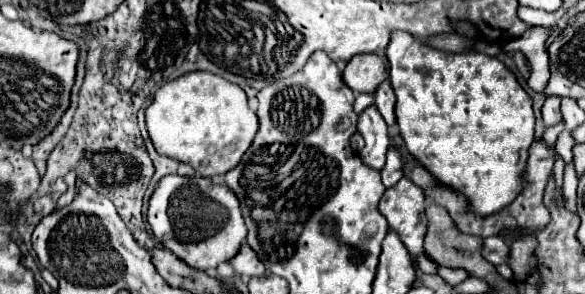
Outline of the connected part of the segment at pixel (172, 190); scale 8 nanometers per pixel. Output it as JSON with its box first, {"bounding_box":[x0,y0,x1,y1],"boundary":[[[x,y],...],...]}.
{"bounding_box":[147,177,247,271],"boundary":[[[163,177],[151,193],[147,207],[147,223],[155,239],[193,269],[207,271],[229,261],[247,237],[239,201],[227,185],[215,185],[207,177]]]}

